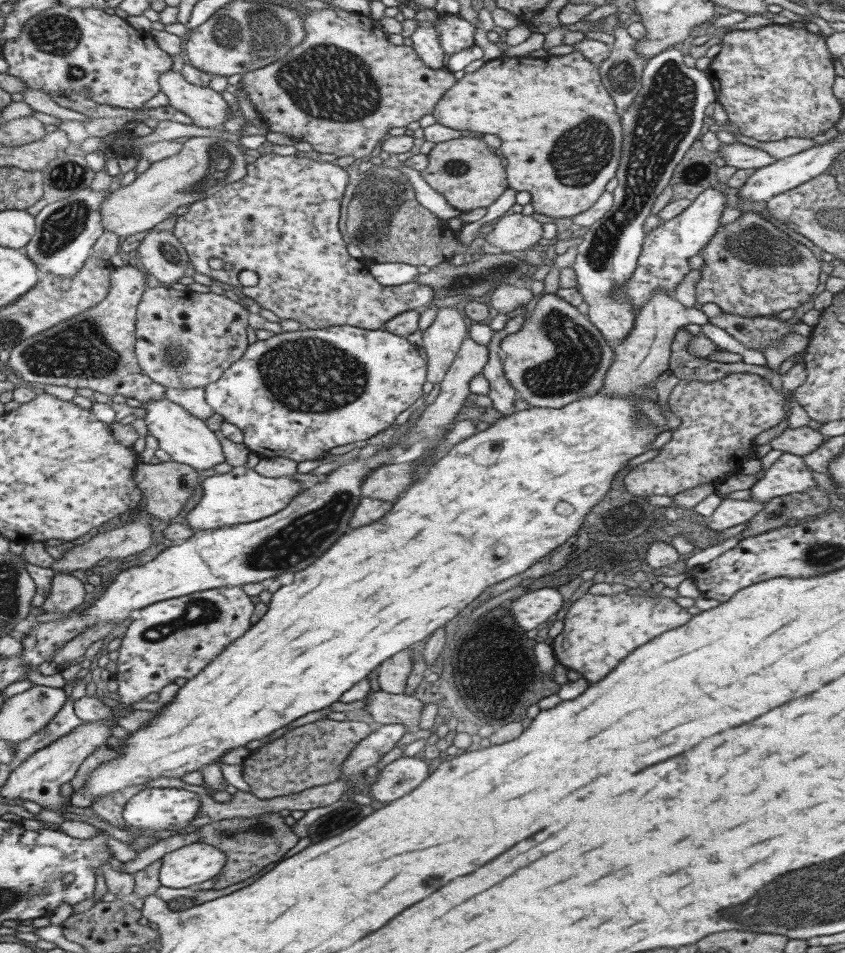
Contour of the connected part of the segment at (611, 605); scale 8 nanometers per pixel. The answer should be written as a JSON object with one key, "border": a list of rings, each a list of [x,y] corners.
{"border":[[[628,590],[613,596],[593,596],[586,593],[573,604],[574,606],[568,610],[568,614],[563,620],[564,630],[553,638],[551,647],[558,662],[580,672],[589,682],[602,680],[604,674],[608,674],[632,650],[636,650],[639,646],[646,644],[664,632],[684,626],[684,624],[688,624],[688,620],[692,620],[692,615],[686,611],[686,608],[678,605],[676,601],[650,594],[650,592],[647,592],[645,596],[630,596]]]}

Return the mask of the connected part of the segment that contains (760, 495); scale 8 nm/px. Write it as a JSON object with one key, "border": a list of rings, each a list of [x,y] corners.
{"border":[[[783,452],[782,455],[765,471],[764,477],[751,489],[751,501],[769,501],[778,496],[804,492],[811,486],[817,486],[801,456]]]}

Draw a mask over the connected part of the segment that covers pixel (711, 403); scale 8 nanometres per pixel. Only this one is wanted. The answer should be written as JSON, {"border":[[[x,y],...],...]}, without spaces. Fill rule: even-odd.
{"border":[[[731,373],[723,377],[722,379],[718,379],[713,382],[702,382],[702,381],[684,381],[679,380],[679,383],[672,389],[670,396],[668,398],[669,406],[671,407],[672,412],[682,420],[682,424],[680,424],[680,428],[676,430],[676,432],[672,432],[674,436],[672,439],[663,445],[660,448],[660,454],[657,455],[654,459],[650,461],[644,462],[640,465],[634,466],[634,469],[626,475],[624,478],[624,486],[634,495],[638,495],[641,497],[647,496],[674,496],[679,492],[684,492],[684,490],[689,488],[696,488],[696,486],[700,486],[702,483],[718,483],[723,482],[732,474],[736,474],[740,471],[743,462],[749,460],[751,454],[756,452],[756,443],[754,441],[755,436],[758,436],[760,432],[764,432],[764,430],[768,430],[777,424],[780,424],[782,420],[784,420],[784,416],[790,415],[790,405],[789,405],[789,396],[792,395],[792,392],[784,390],[782,388],[781,391],[777,391],[770,385],[770,378],[761,377],[752,373]]]}

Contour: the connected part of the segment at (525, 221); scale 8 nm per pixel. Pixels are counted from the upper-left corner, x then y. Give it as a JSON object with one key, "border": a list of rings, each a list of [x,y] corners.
{"border":[[[514,213],[502,216],[491,232],[484,233],[483,238],[504,253],[526,250],[542,238],[543,225],[532,216]]]}

